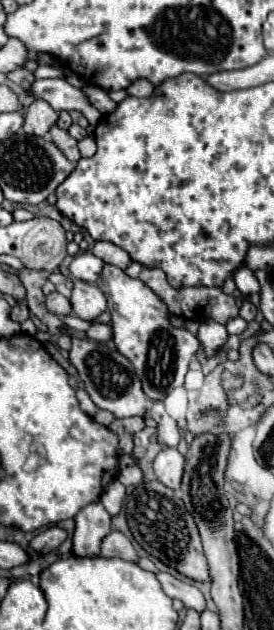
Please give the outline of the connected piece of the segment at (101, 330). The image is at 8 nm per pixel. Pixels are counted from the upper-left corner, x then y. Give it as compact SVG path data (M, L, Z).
M93 324L93 326L89 326L89 330L87 330L85 334L87 334L87 338L91 338L91 340L105 342L105 340L111 338L111 328L109 328L109 324Z

